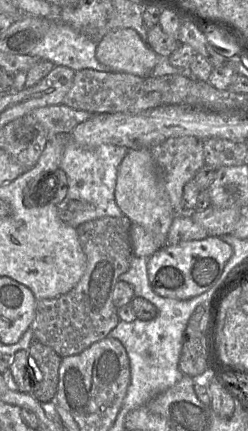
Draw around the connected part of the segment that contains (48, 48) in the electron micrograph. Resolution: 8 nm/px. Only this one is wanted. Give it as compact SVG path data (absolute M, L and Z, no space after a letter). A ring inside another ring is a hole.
M52 22L43 38L29 55L66 66L74 71L94 69L112 72L96 58L97 41L74 30L63 22Z

